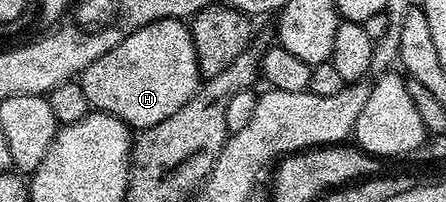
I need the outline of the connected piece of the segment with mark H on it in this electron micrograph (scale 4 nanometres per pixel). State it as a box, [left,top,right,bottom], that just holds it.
[79,18,202,130]

